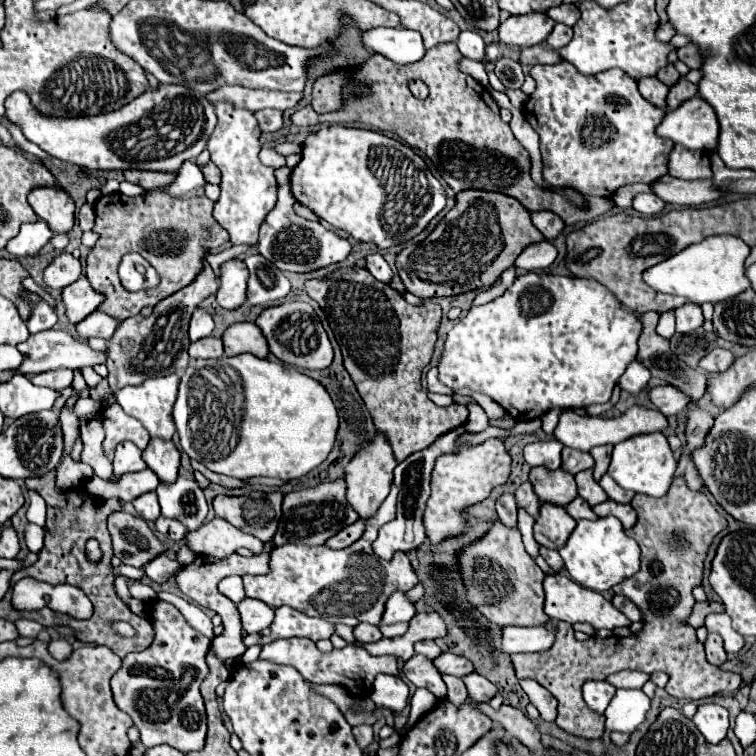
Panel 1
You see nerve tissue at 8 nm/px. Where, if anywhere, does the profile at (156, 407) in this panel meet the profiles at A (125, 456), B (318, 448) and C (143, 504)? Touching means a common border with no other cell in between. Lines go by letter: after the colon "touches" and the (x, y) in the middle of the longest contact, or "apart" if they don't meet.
A: apart
B: touches (174, 404)
C: apart

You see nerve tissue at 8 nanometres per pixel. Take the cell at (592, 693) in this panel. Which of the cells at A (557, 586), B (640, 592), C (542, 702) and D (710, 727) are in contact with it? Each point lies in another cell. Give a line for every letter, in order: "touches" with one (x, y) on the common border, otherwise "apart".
A: apart
B: touches (585, 702)
C: apart
D: apart

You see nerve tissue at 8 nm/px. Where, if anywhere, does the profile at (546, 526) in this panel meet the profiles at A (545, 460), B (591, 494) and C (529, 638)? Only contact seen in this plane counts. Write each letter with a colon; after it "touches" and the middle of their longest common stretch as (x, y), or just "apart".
A: apart
B: apart
C: apart

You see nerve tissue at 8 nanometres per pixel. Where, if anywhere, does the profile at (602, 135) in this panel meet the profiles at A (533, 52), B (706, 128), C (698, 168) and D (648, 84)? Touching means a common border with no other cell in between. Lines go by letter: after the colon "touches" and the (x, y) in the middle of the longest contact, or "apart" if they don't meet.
A: touches (547, 64)
B: touches (661, 135)
C: touches (666, 158)
D: touches (646, 98)

